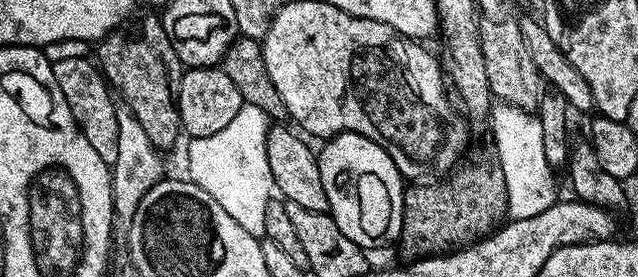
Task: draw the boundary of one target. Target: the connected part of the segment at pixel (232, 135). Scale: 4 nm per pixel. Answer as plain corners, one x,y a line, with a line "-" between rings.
245,101
238,109
234,121
230,121
230,125
226,125
226,129
222,129
210,137
192,139
188,147
187,178
191,179
193,183
197,183
202,189
206,189
206,193
210,193
210,197
214,197
214,201
218,201
218,205
222,205
222,209
226,209
226,213
230,213
230,217
234,217
234,221
238,221
238,225
242,225
242,229
246,229
246,233
257,237
264,235
266,205
274,197
274,184
268,160
269,126
268,112
263,111
259,103

